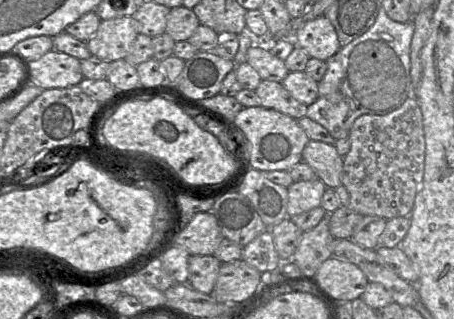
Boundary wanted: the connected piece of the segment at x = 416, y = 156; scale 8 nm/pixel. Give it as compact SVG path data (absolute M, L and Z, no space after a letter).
M410 96L395 111L384 115L361 115L353 123L349 138L350 150L343 158L342 185L350 196L348 208L362 216L379 216L386 220L408 217L424 176L425 137L423 115L417 99Z

